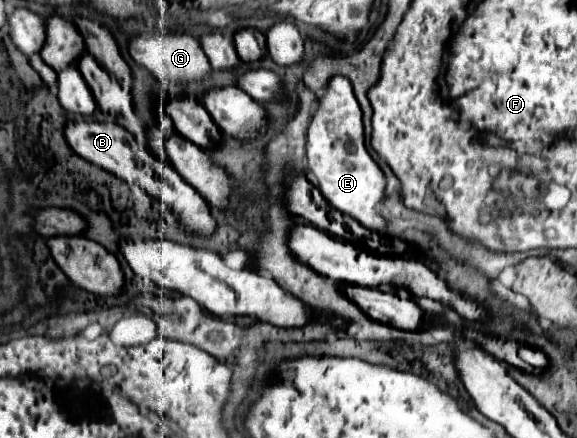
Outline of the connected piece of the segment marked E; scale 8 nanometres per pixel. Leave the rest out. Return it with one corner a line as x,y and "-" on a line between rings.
334,76
326,86
326,94
318,100
306,134
306,156
308,174
314,176
314,182
332,208
352,216
364,228
386,232
386,222
376,212
376,204
384,198
384,174
364,146
362,110
346,76

